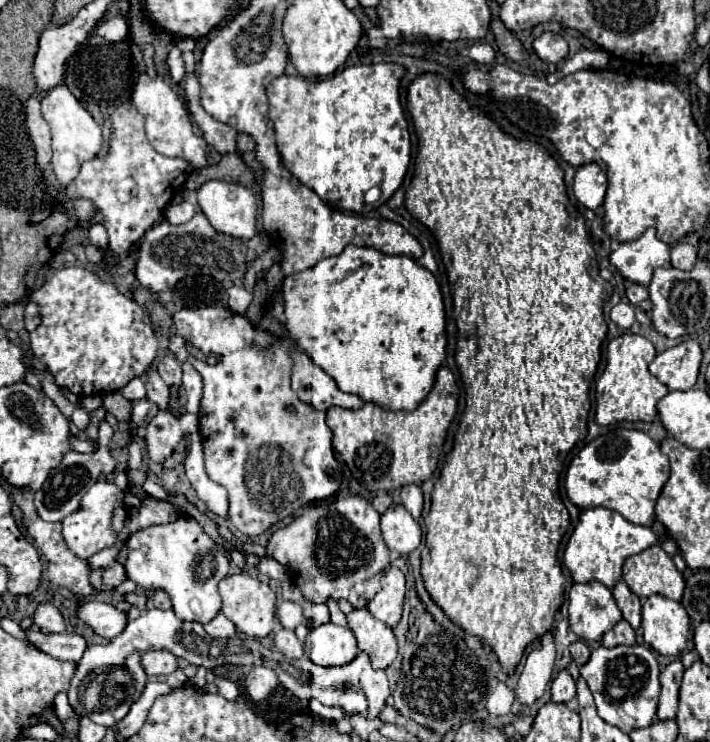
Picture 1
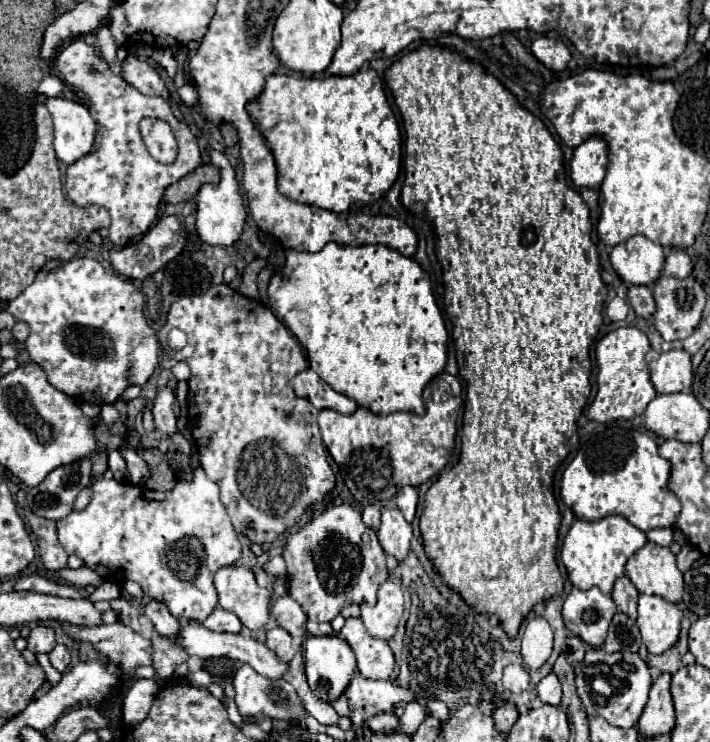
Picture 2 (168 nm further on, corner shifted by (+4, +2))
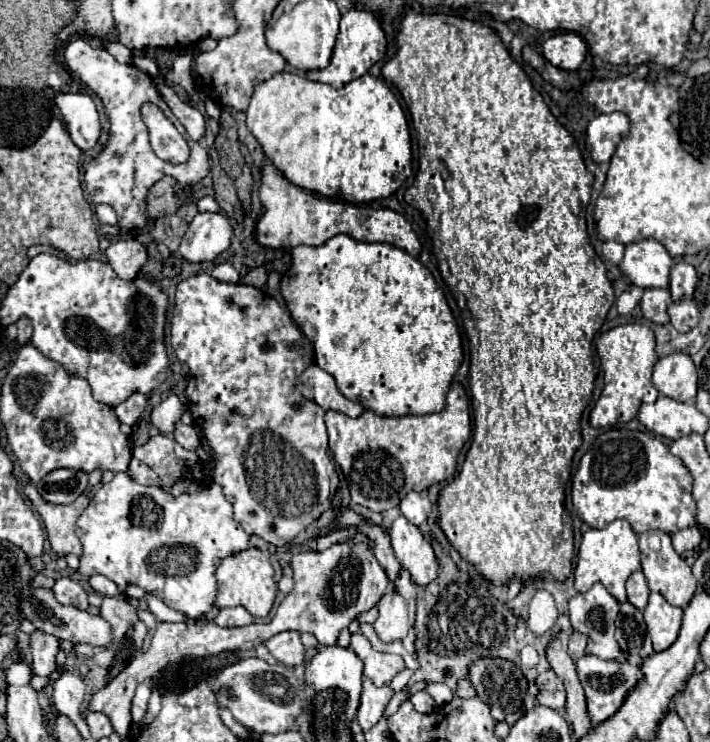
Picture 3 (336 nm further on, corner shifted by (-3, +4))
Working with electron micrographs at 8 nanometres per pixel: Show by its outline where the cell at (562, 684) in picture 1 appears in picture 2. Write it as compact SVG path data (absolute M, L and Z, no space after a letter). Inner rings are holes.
M553 673L543 677L535 685L535 691L537 691L537 697L547 705L559 705L559 701L561 701L561 685Z

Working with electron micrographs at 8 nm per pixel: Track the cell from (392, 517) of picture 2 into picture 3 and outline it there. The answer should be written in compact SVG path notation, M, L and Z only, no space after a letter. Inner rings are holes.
M400 515L390 527L390 541L394 553L404 569L410 571L418 585L428 585L436 579L438 563L432 547L424 541L420 529L412 525L404 515Z

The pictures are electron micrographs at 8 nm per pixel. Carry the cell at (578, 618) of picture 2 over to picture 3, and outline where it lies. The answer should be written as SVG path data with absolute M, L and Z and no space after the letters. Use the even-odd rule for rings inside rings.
M602 583L592 585L586 593L578 593L570 599L570 623L574 631L580 631L588 637L588 653L600 659L616 659L622 651L614 639L614 621L618 615L620 603L608 593Z

